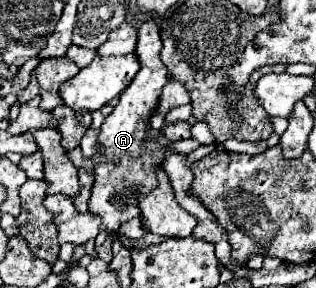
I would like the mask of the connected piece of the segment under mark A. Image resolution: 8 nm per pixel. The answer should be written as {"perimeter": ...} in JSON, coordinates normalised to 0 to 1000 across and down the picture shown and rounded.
{"perimeter":[[[465,69],[434,97],[434,160],[421,181],[446,236],[415,278],[415,299],[402,299],[402,313],[377,333],[377,361],[332,410],[313,465],[326,535],[301,549],[301,639],[282,688],[282,736],[320,750],[320,799],[301,826],[301,854],[320,854],[345,813],[377,799],[383,778],[446,743],[434,722],[434,667],[478,667],[497,646],[491,583],[522,549],[522,521],[459,465],[472,396],[497,382],[509,306],[528,285],[528,236],[503,208],[509,132],[491,69]]]}

